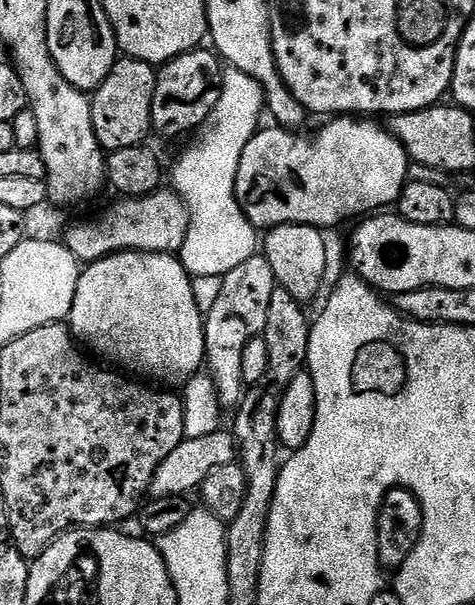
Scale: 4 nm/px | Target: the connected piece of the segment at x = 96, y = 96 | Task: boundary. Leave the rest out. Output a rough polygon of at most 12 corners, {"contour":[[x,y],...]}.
{"contour":[[123,56],[90,95],[104,151],[152,133],[156,73]]}

